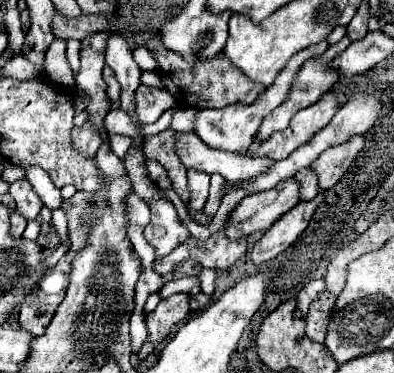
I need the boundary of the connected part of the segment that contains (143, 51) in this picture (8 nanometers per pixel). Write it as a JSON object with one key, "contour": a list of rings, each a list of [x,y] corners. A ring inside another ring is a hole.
{"contour":[[[145,46],[135,48],[133,50],[133,58],[141,66],[141,70],[149,70],[149,72],[155,72],[157,70],[157,62],[155,62],[155,58],[151,56],[151,52]]]}

